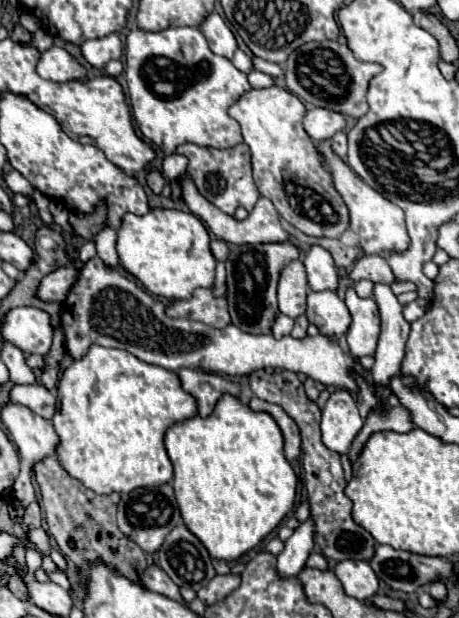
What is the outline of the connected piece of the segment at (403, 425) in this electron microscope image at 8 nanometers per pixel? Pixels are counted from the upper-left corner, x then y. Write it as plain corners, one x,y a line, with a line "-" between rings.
398,406
398,408
386,408
382,412
372,412
366,422
364,422
364,428
360,430
358,438
354,440
352,448
350,448
350,460
354,462
360,448
364,446
364,442
368,440
368,436
372,432
380,432
380,430
394,430
394,432
408,432
412,430
414,424
406,412
406,408

